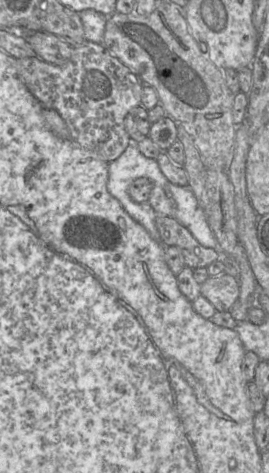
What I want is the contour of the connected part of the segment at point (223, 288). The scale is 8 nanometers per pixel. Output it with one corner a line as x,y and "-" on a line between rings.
222,273
209,276
201,284
200,290
216,311
227,312
239,299
240,285
235,277

